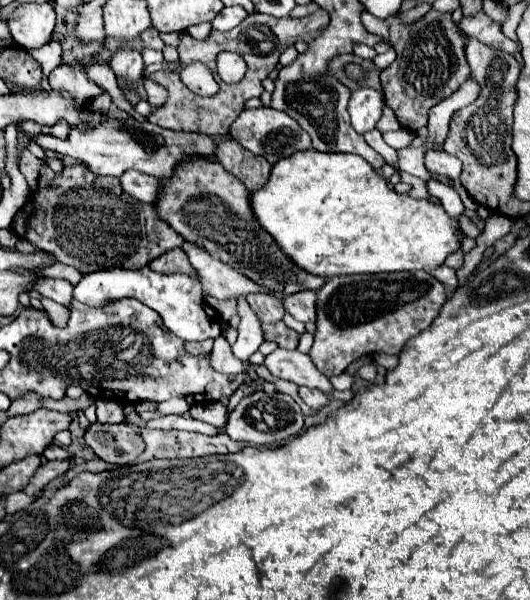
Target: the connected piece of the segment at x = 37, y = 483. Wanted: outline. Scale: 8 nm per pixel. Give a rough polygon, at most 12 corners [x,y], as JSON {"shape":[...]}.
{"shape":[[72,459],[46,461],[24,493],[34,495],[68,471]]}

